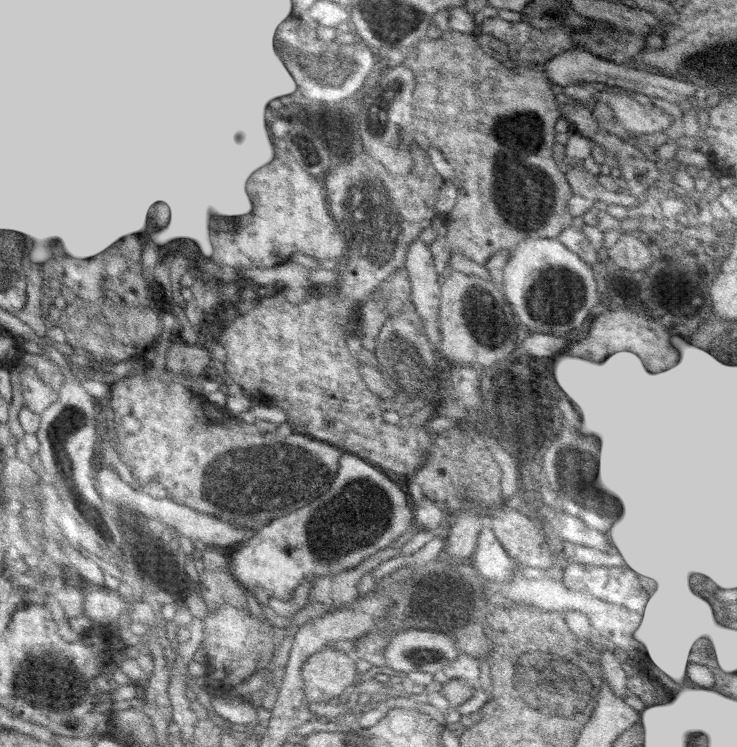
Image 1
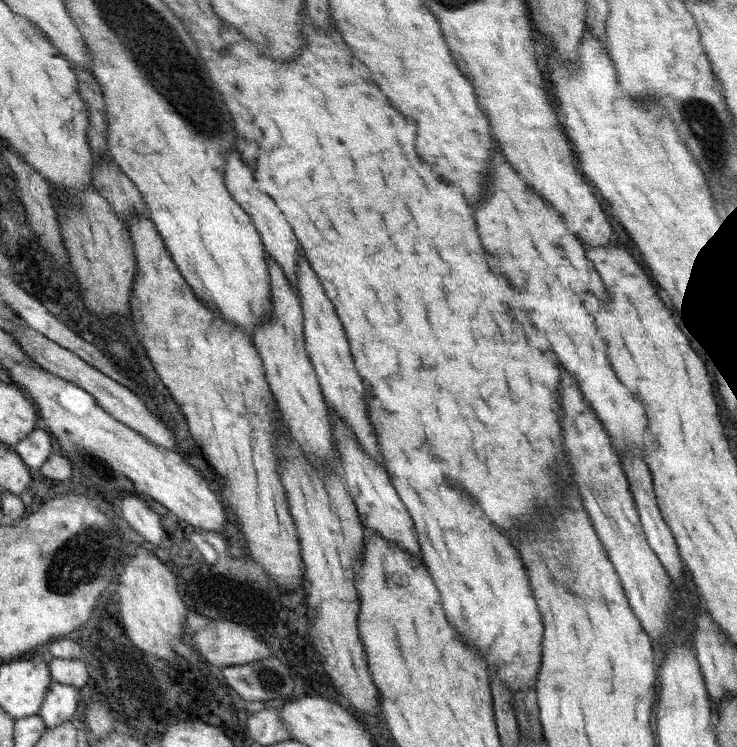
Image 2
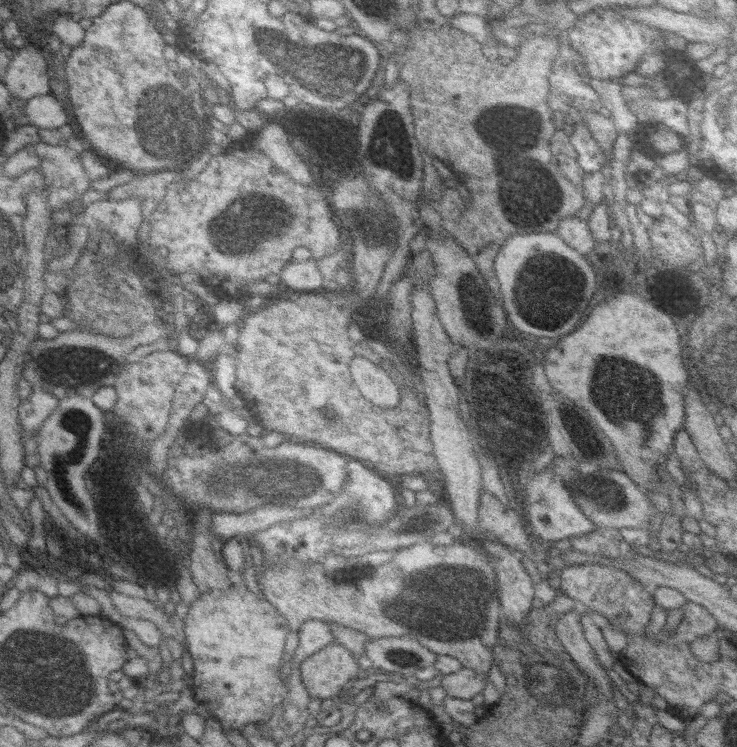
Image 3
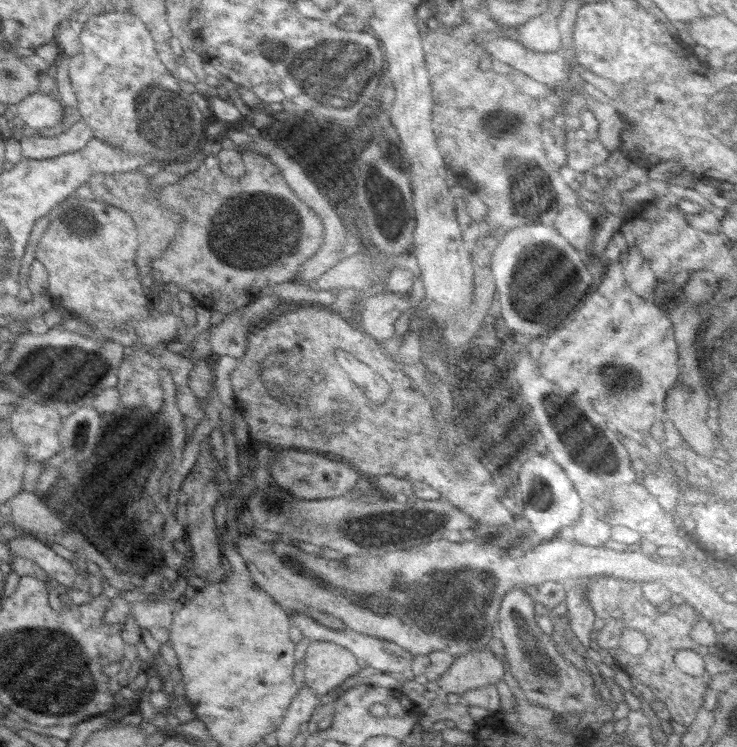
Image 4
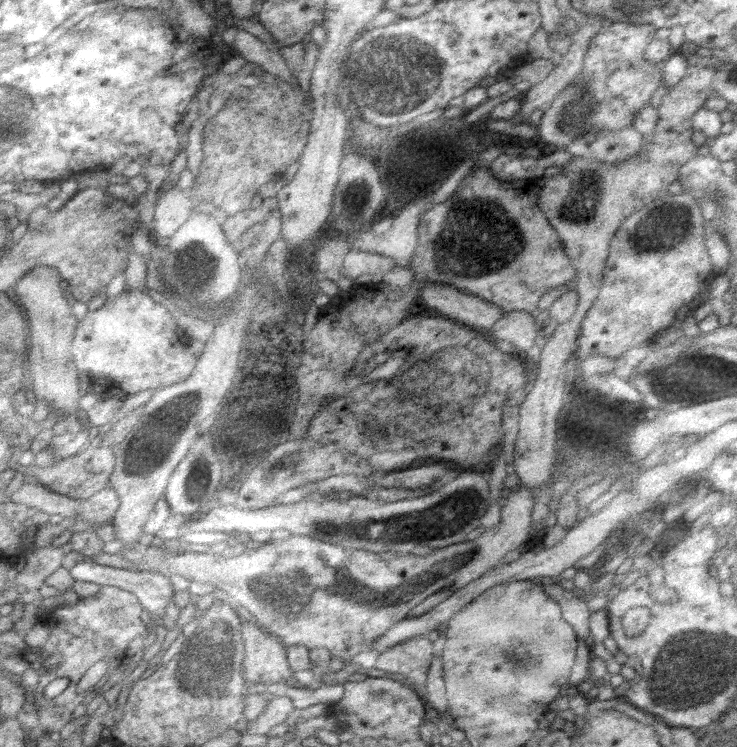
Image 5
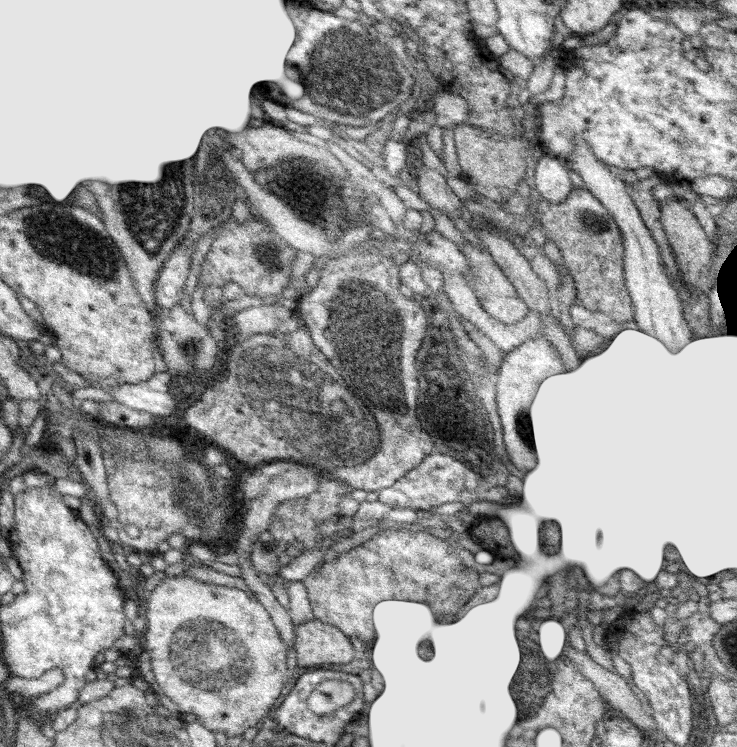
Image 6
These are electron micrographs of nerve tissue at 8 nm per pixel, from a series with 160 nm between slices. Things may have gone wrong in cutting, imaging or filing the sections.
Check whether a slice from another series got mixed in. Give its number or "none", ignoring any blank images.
2

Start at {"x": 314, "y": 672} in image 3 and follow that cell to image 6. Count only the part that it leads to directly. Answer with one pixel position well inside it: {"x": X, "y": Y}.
{"x": 315, "y": 643}

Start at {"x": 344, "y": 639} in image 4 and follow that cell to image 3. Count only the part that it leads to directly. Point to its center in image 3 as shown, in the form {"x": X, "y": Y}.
{"x": 400, "y": 657}

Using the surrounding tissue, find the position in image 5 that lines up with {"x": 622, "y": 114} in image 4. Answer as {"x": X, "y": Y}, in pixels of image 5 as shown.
{"x": 114, "y": 114}

